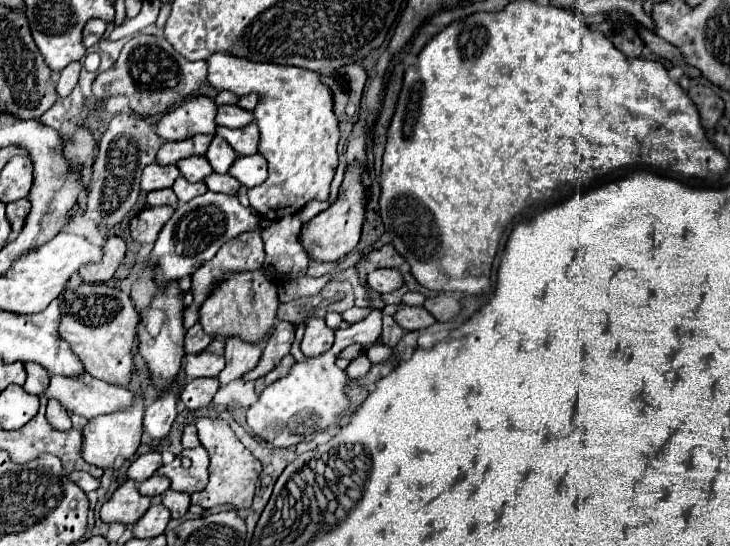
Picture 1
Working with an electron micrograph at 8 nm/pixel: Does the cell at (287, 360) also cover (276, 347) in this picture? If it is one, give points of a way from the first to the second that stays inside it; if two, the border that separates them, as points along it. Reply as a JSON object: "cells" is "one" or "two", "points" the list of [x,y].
{"cells":"two","points":[[255,382],[256,379],[263,377],[274,369],[284,355],[290,354]]}

